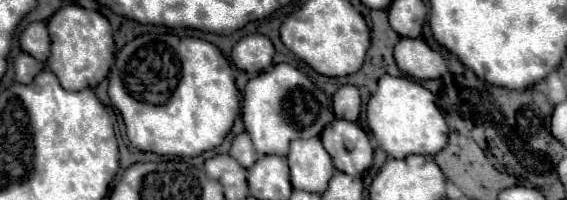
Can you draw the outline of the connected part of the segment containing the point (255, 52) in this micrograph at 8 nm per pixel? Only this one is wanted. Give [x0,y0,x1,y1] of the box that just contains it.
[232,34,274,76]

